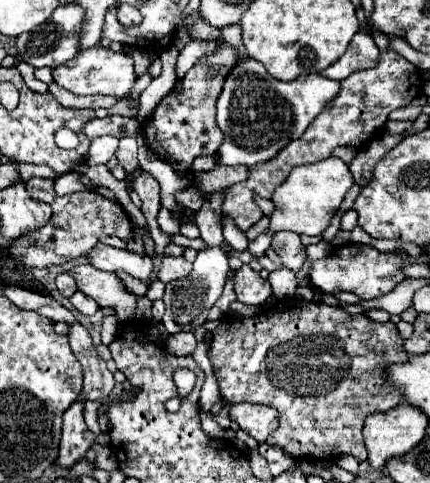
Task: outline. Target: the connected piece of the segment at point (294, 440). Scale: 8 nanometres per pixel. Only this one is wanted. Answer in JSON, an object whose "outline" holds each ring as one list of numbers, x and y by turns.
{"outline":[[286,298,276,302,258,316,240,320,228,320,218,324,210,336,208,358,220,384,222,398,226,402,254,402,266,404,278,410,280,426,268,436,268,444,280,446,294,458,322,460,350,454,358,462,368,458,366,444,362,440,364,418,374,412,386,412,400,404,402,392,390,388,382,372,390,364,402,364,408,360,404,350,404,338,392,322,374,322,364,314,346,314,342,308,328,306,324,302,306,302,300,298]]}

